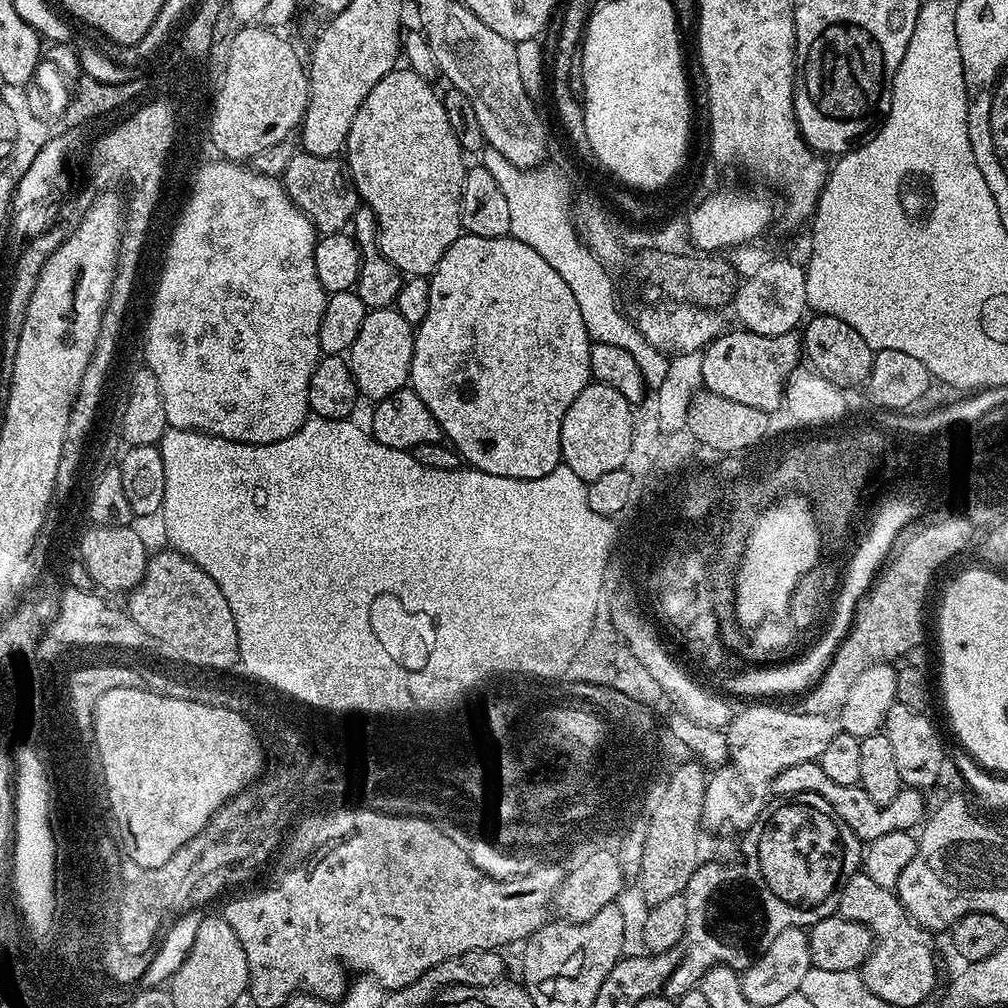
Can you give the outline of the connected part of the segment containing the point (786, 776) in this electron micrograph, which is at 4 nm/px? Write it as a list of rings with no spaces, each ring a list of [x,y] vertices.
[[[805,758],[796,766],[786,766],[773,778],[770,788],[777,797],[813,792],[826,798],[826,802],[830,802],[830,806],[836,811],[837,816],[841,816],[863,842],[882,838],[882,834],[907,832],[915,829],[915,824],[918,823],[917,825],[919,825],[926,816],[926,808],[924,812],[925,793],[921,789],[901,787],[900,793],[894,798],[894,802],[881,806],[876,804],[874,798],[870,798],[870,794],[866,794],[866,790],[859,784],[842,786],[841,783],[834,782],[826,774],[826,770],[822,770],[820,763],[812,758]]]

